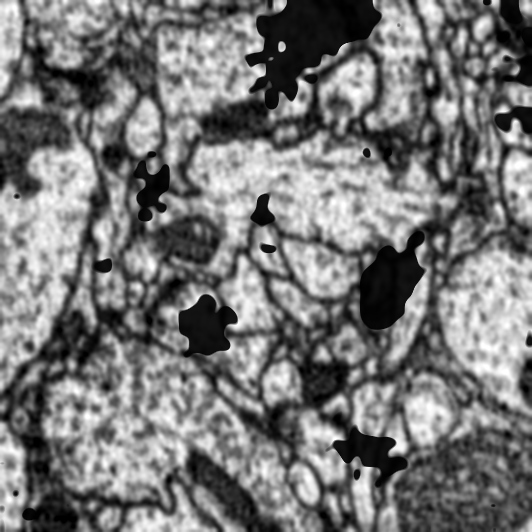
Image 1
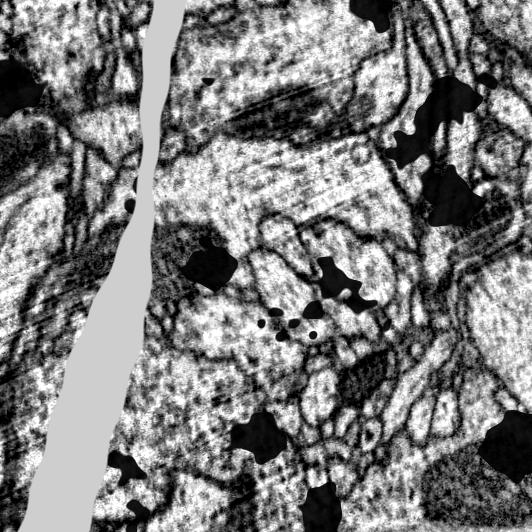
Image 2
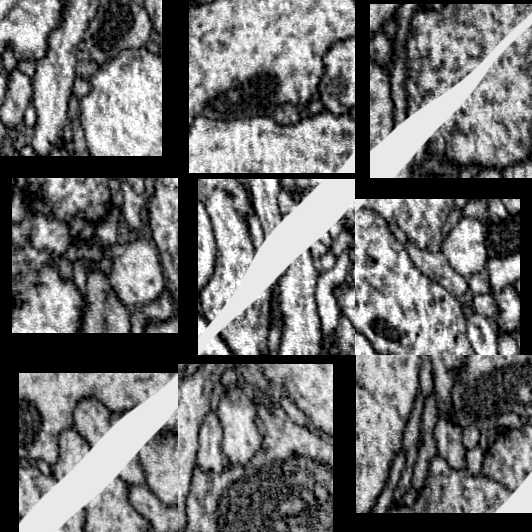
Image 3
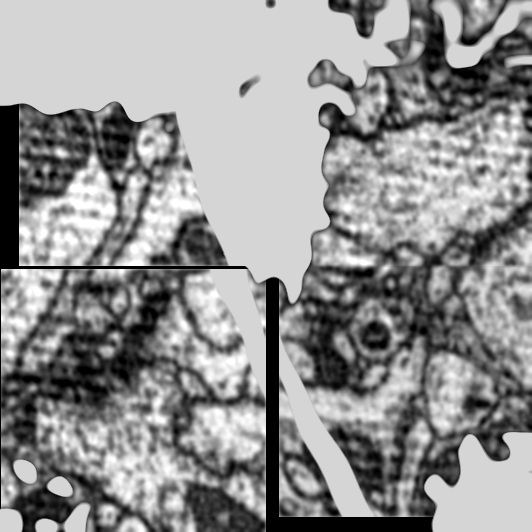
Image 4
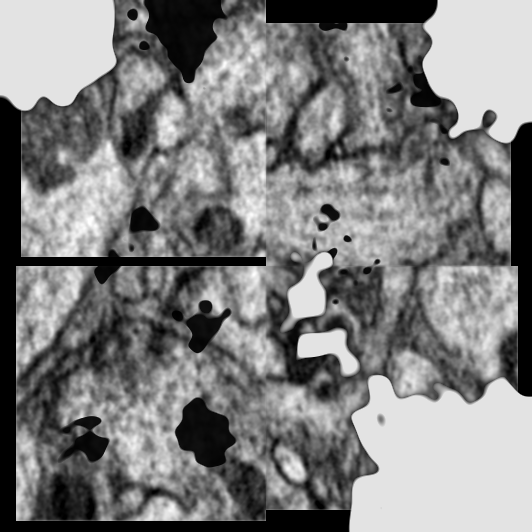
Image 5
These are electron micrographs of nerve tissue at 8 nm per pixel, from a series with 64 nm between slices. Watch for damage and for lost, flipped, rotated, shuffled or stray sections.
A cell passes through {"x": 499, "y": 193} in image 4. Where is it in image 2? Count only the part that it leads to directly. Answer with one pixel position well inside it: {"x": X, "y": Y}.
{"x": 197, "y": 215}

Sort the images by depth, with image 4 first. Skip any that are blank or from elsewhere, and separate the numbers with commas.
4, 5, 1, 3, 2

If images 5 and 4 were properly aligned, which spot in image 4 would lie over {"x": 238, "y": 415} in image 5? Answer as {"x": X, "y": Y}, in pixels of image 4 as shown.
{"x": 204, "y": 437}

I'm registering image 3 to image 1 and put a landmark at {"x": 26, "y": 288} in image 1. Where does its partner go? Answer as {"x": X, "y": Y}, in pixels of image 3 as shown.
{"x": 364, "y": 430}

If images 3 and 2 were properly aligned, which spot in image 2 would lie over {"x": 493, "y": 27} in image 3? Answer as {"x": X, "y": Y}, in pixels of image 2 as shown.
{"x": 157, "y": 390}

